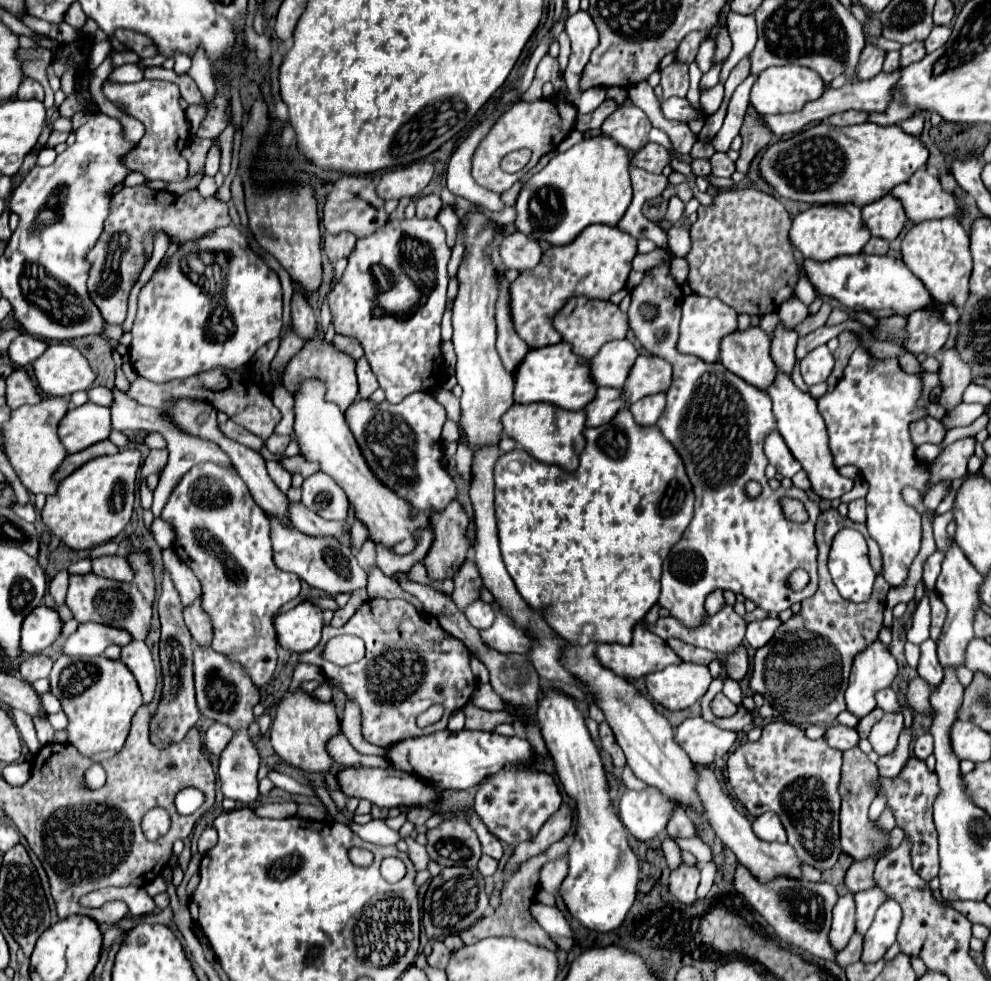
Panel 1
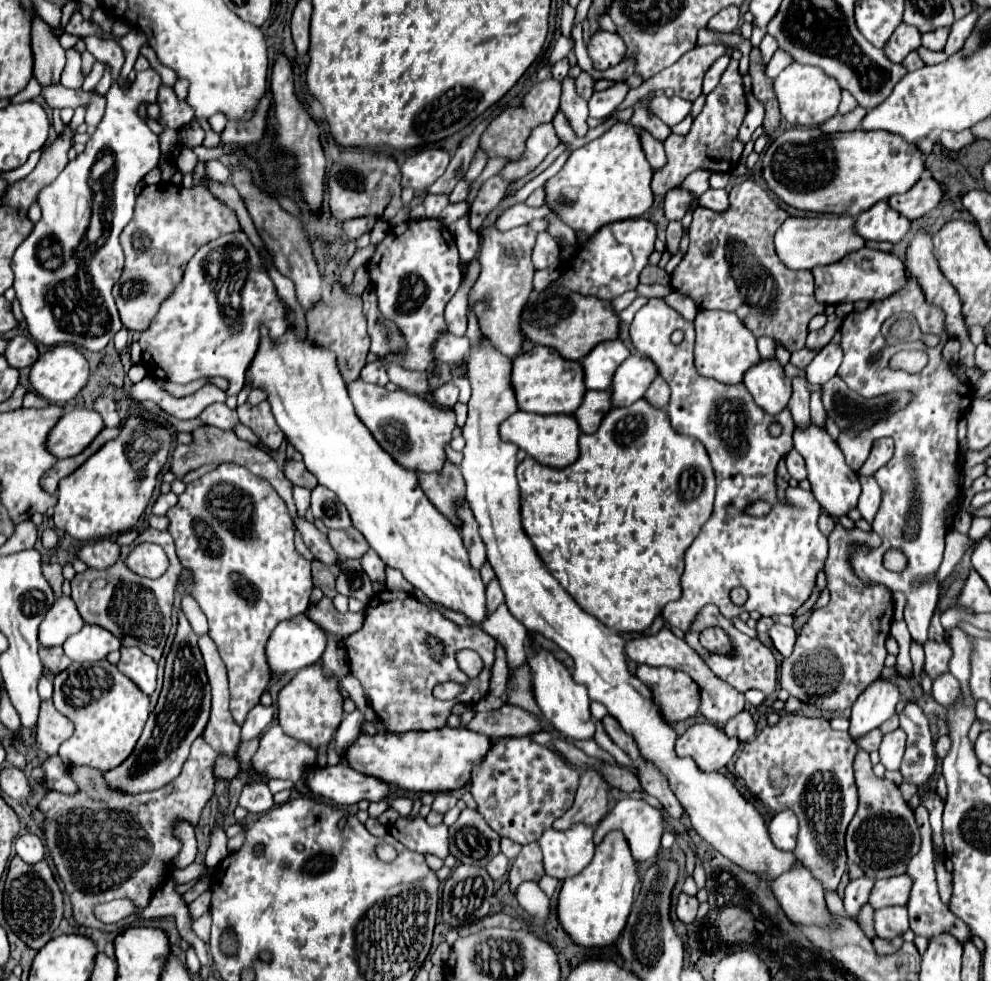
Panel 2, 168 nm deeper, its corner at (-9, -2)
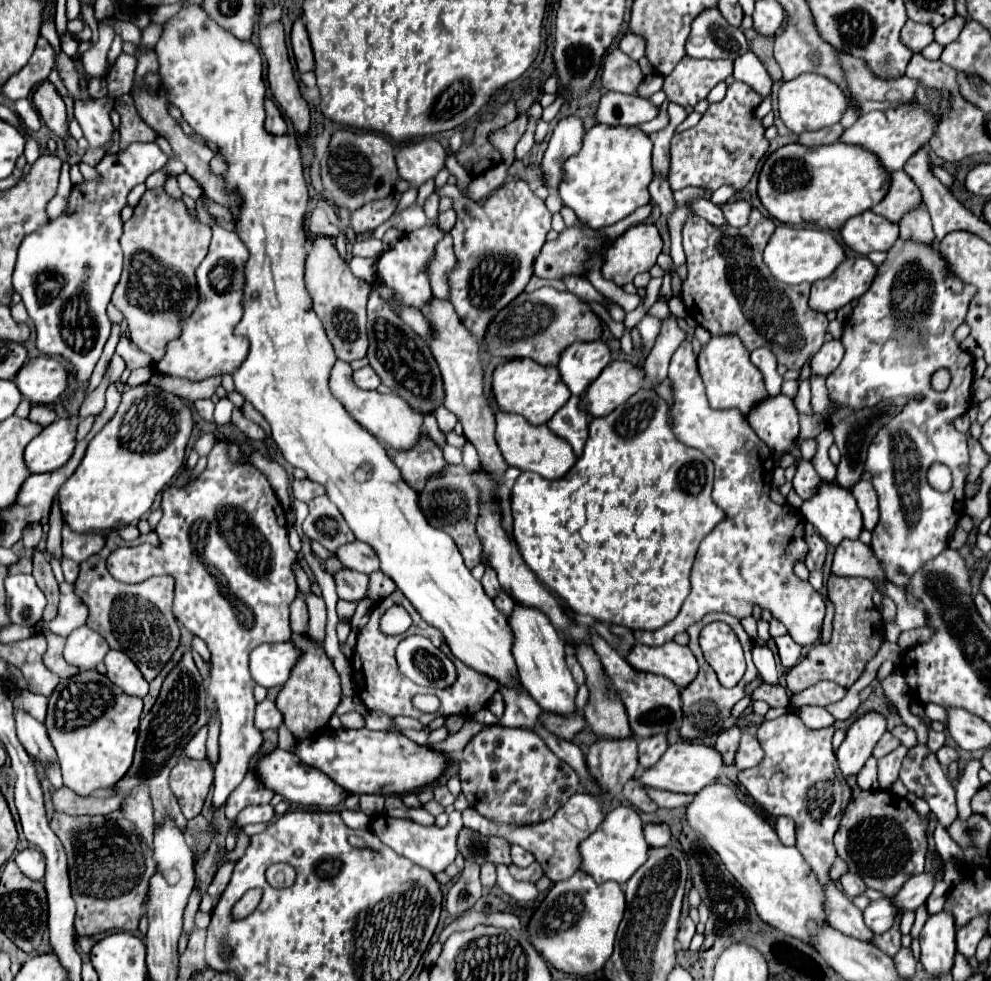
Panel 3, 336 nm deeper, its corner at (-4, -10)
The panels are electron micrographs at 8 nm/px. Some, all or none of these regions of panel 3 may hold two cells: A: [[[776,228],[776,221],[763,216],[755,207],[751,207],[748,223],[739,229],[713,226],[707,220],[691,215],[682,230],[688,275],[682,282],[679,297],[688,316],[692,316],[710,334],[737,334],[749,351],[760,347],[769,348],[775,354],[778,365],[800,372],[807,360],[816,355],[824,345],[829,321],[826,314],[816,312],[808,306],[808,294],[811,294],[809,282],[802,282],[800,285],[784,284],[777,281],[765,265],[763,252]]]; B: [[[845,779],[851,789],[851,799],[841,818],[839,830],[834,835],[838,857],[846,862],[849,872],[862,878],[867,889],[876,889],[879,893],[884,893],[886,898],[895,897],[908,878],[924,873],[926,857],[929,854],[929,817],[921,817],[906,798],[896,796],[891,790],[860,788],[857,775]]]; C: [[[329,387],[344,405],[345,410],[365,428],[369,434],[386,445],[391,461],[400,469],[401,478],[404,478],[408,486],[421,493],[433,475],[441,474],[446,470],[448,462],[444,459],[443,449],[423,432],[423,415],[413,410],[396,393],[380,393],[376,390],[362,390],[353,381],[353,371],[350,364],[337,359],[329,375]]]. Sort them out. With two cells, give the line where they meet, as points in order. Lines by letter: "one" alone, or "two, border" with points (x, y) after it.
A: one
B: one
C: two, border (423, 432), (416, 445), (411, 449), (394, 450), (388, 446), (386, 447)

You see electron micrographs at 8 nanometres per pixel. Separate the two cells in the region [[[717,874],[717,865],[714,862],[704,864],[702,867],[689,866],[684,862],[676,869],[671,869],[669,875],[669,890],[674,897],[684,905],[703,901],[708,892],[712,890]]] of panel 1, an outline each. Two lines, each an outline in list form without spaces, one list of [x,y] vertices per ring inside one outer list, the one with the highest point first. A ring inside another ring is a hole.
[[[684,862],[676,869],[671,869],[669,875],[669,890],[674,897],[684,905],[695,904],[696,889],[700,884],[701,867],[689,866]]]
[[[714,862],[704,864],[700,870],[700,884],[696,889],[696,901],[703,901],[708,892],[712,890],[714,879],[717,874],[717,865]]]

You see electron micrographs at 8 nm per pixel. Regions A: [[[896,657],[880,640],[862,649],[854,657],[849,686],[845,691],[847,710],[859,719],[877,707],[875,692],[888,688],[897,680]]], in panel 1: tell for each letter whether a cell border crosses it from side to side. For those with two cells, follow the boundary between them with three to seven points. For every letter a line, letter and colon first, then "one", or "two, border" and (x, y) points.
A: one

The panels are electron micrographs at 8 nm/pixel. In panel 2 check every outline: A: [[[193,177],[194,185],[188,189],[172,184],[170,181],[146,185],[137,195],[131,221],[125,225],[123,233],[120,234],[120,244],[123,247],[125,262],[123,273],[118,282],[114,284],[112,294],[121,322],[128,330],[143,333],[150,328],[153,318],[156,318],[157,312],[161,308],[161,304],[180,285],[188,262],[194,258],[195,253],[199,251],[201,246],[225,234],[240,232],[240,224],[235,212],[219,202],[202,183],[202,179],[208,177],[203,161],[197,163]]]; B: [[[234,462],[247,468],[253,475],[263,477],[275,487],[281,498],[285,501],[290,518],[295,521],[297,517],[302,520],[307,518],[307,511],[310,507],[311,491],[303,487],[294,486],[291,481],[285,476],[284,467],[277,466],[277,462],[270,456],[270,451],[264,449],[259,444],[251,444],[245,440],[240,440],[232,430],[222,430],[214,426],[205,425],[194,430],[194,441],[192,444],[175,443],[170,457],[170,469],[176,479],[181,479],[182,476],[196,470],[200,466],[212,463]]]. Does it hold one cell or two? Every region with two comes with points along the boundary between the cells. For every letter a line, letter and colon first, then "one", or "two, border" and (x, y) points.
A: one
B: two, border (294, 486), (292, 488), (292, 497), (298, 516)

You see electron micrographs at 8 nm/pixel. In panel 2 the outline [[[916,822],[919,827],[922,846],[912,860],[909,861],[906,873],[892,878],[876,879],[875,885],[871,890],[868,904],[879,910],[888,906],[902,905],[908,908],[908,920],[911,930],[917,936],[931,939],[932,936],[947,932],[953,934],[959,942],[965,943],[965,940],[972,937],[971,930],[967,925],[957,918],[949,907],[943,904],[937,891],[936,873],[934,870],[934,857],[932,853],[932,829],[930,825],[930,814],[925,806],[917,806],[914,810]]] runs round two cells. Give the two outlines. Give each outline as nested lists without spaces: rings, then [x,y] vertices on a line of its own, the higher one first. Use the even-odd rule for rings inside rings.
[[[917,806],[914,810],[916,822],[919,827],[922,846],[920,853],[918,853],[912,860],[909,861],[906,873],[913,879],[913,887],[910,893],[910,898],[906,907],[908,908],[908,920],[911,930],[917,936],[931,939],[932,936],[947,932],[953,934],[959,942],[965,943],[965,940],[972,937],[971,930],[967,925],[957,918],[949,907],[943,904],[939,898],[937,891],[936,873],[934,870],[934,857],[932,853],[932,829],[930,825],[930,814],[925,806]]]
[[[904,873],[892,878],[876,879],[868,904],[879,910],[888,906],[906,906],[913,887],[913,879]]]

